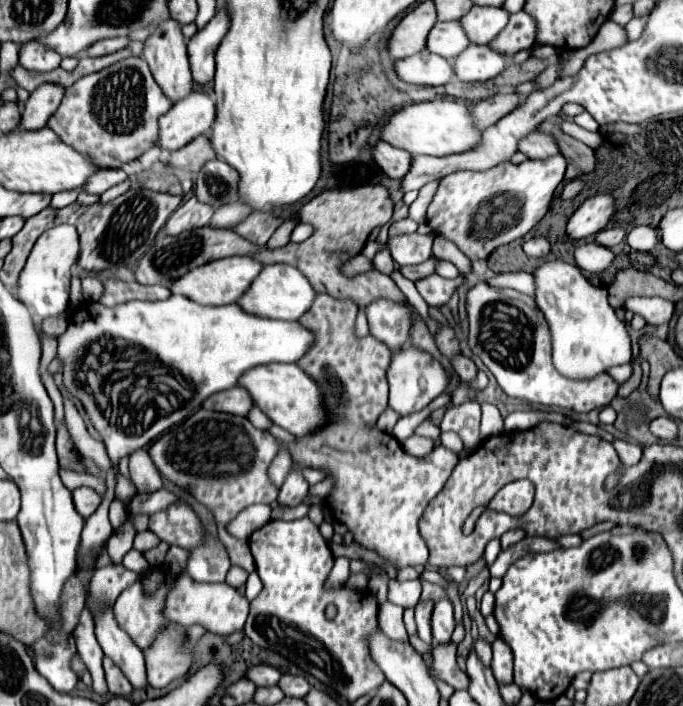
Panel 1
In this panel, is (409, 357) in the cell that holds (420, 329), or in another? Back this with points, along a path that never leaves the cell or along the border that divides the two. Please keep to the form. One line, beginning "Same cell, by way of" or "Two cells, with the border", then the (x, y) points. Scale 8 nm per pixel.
Two cells, with the border (408, 344), (418, 350), (431, 354), (432, 358), (440, 362), (444, 367), (444, 370), (449, 374), (449, 384), (445, 392)

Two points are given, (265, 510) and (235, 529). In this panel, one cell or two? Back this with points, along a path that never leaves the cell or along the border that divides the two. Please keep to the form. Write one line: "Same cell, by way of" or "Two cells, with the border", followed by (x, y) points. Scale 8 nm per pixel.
Same cell, by way of (249, 517)

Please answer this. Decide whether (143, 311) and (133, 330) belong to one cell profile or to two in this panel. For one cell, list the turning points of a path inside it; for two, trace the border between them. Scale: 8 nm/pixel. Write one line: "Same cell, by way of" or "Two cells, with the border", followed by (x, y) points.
Same cell, by way of (131, 312)

